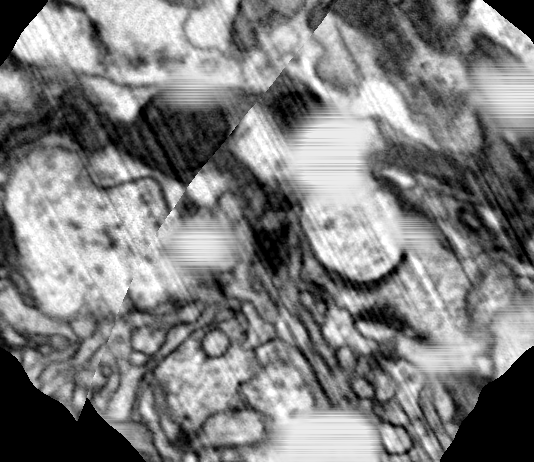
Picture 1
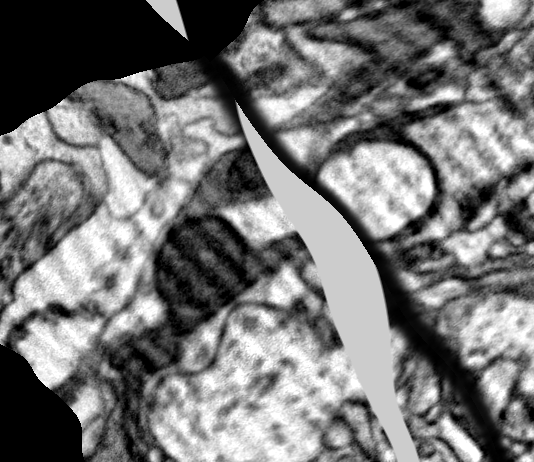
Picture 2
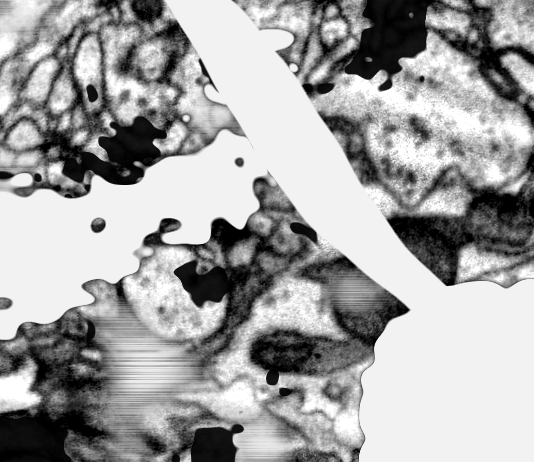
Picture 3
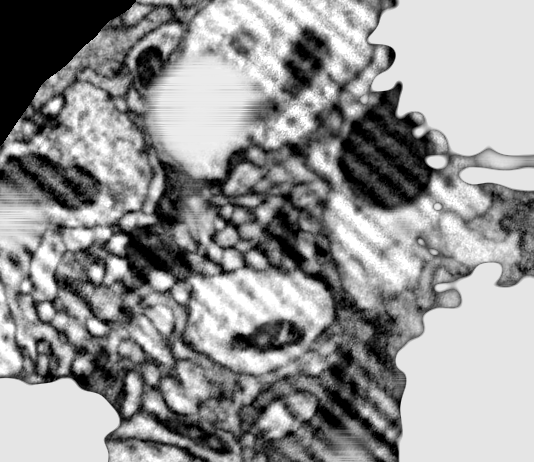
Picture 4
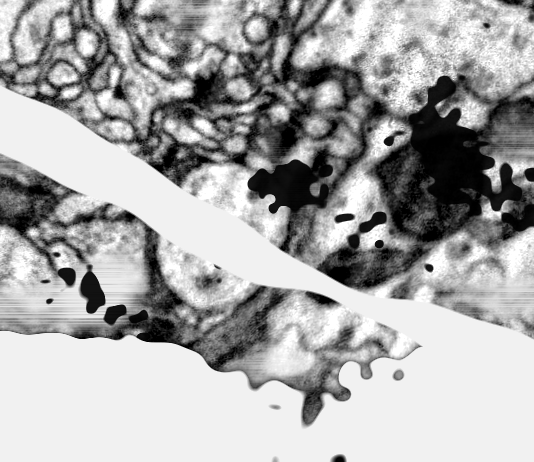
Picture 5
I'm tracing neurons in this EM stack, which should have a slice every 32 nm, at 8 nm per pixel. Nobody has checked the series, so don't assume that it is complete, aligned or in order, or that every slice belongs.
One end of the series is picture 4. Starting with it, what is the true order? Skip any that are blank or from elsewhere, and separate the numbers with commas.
4, 5, 3, 1, 2

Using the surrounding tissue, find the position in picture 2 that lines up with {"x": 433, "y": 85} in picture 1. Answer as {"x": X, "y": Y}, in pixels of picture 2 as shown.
{"x": 264, "y": 65}

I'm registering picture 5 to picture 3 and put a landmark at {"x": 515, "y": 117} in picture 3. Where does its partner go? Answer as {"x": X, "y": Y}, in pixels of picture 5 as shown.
{"x": 519, "y": 18}

